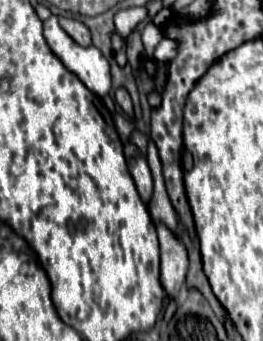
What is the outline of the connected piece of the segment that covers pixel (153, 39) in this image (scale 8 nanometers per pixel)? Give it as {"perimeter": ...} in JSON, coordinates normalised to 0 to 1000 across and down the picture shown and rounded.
{"perimeter":[[[567,67],[540,91],[536,117],[563,173],[582,173],[586,147],[616,111],[616,88],[582,67]]]}

